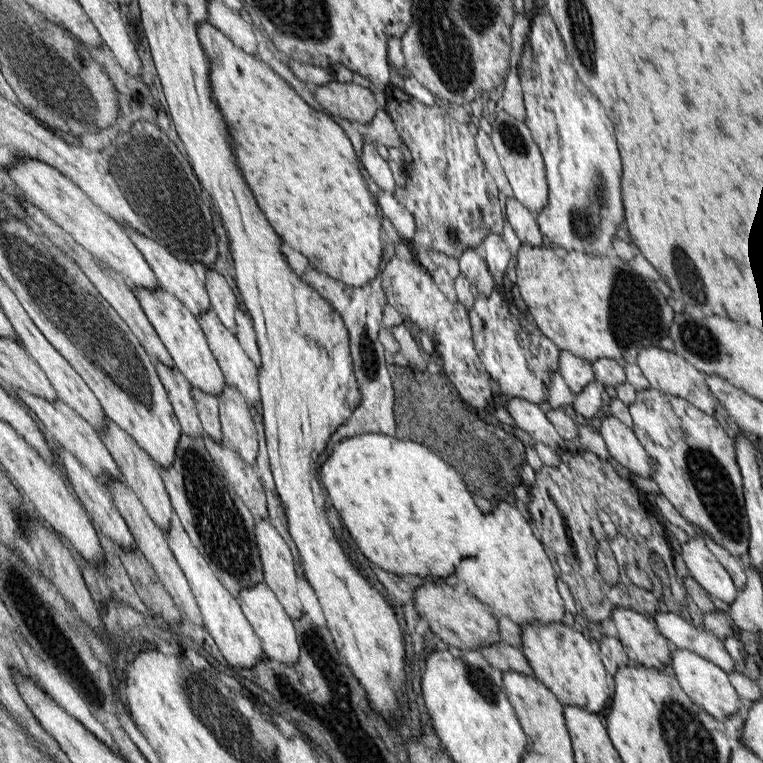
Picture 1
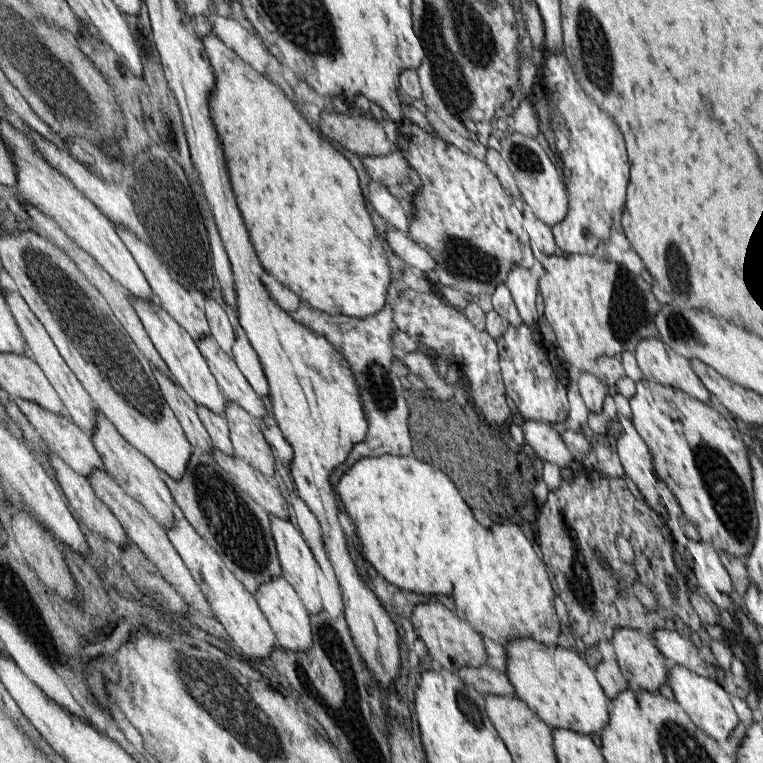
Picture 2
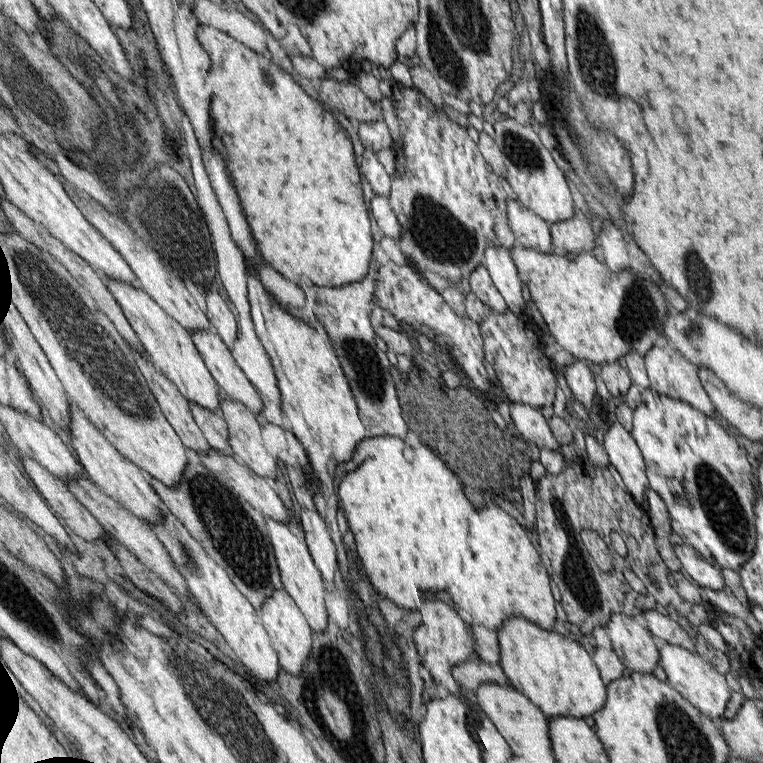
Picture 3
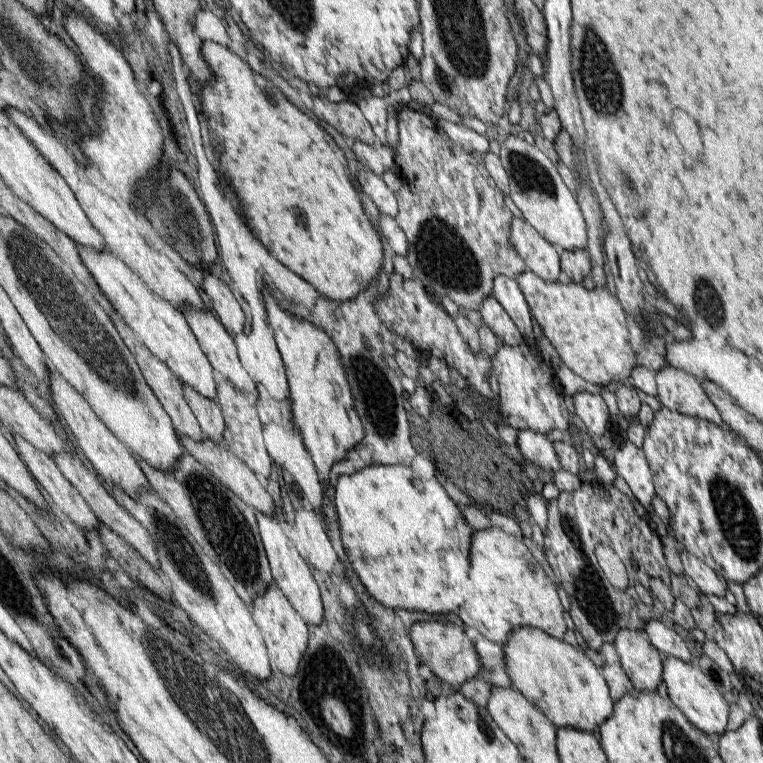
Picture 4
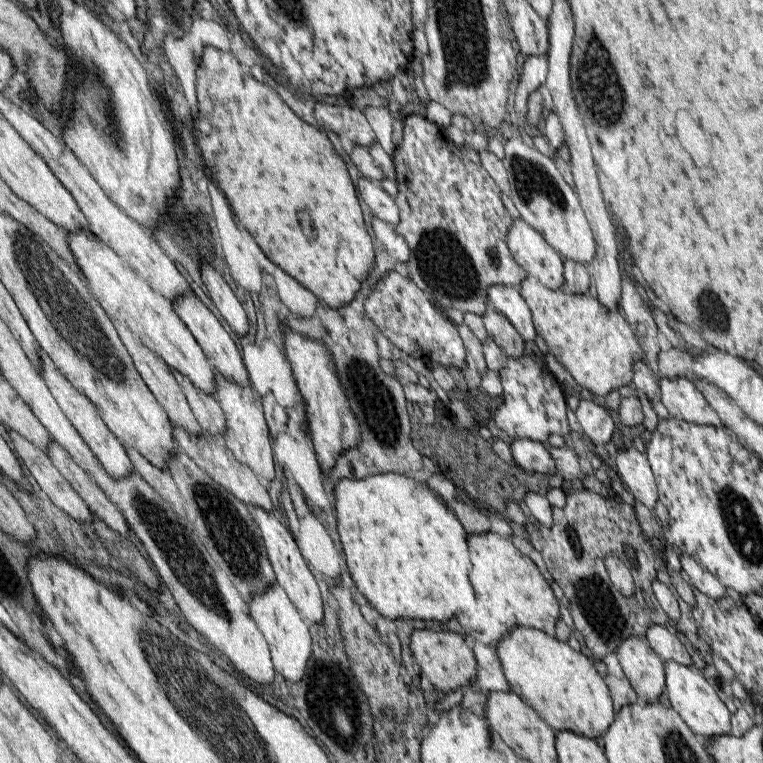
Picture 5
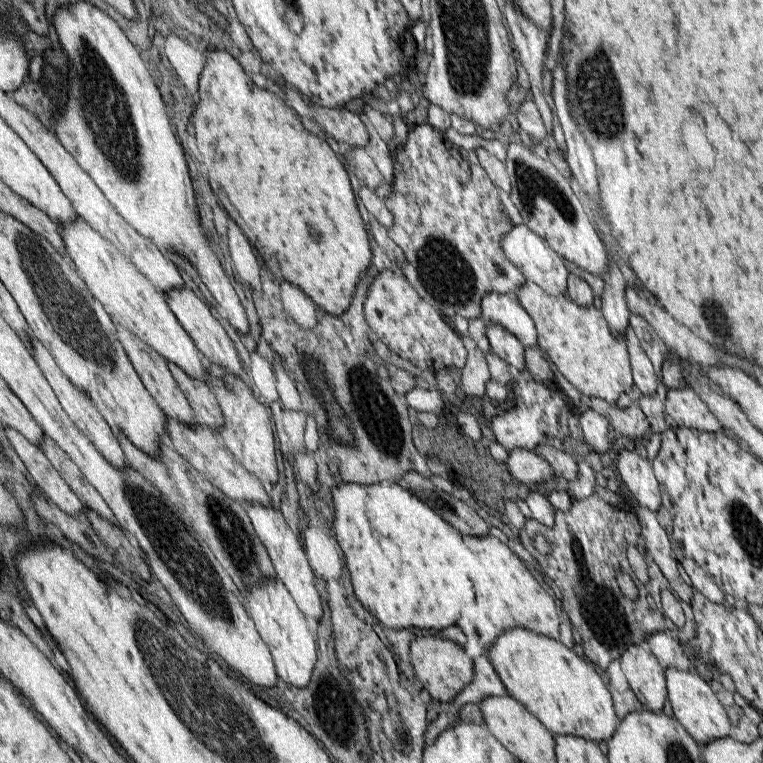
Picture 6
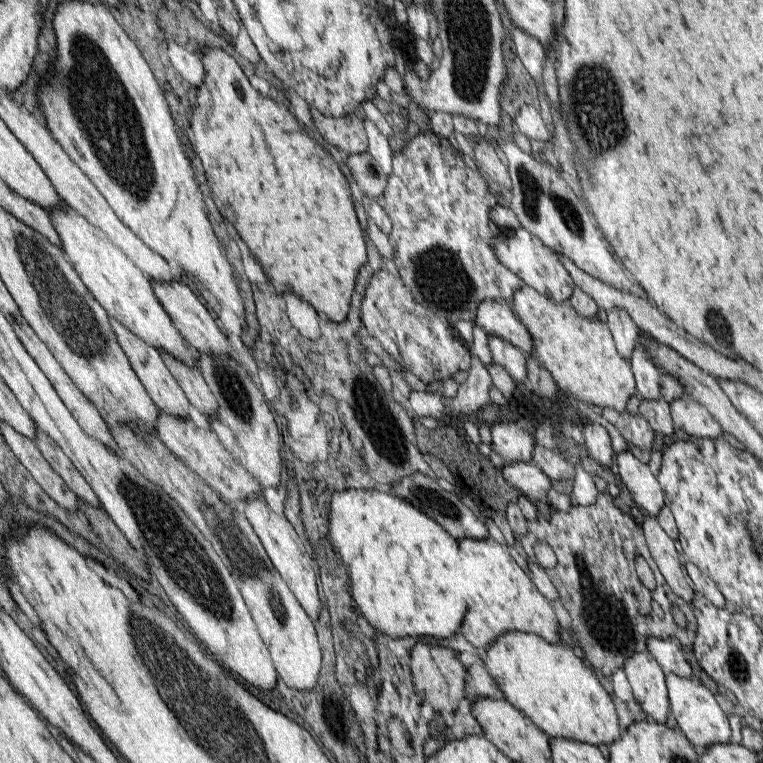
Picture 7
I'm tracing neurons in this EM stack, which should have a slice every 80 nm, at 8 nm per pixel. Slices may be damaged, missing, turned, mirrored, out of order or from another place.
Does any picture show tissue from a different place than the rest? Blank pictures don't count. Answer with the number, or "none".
none

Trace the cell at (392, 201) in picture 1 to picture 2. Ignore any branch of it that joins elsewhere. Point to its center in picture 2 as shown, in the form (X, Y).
(416, 255)

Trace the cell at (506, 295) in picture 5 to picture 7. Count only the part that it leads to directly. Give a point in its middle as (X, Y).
(498, 319)

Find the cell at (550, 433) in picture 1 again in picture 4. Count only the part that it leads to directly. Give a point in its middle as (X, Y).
(536, 450)

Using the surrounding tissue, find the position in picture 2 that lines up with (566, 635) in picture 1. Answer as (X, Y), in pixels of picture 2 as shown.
(558, 652)

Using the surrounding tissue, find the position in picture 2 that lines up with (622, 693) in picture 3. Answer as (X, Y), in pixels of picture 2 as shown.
(628, 718)

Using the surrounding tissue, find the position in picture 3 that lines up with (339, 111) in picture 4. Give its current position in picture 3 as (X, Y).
(343, 96)

